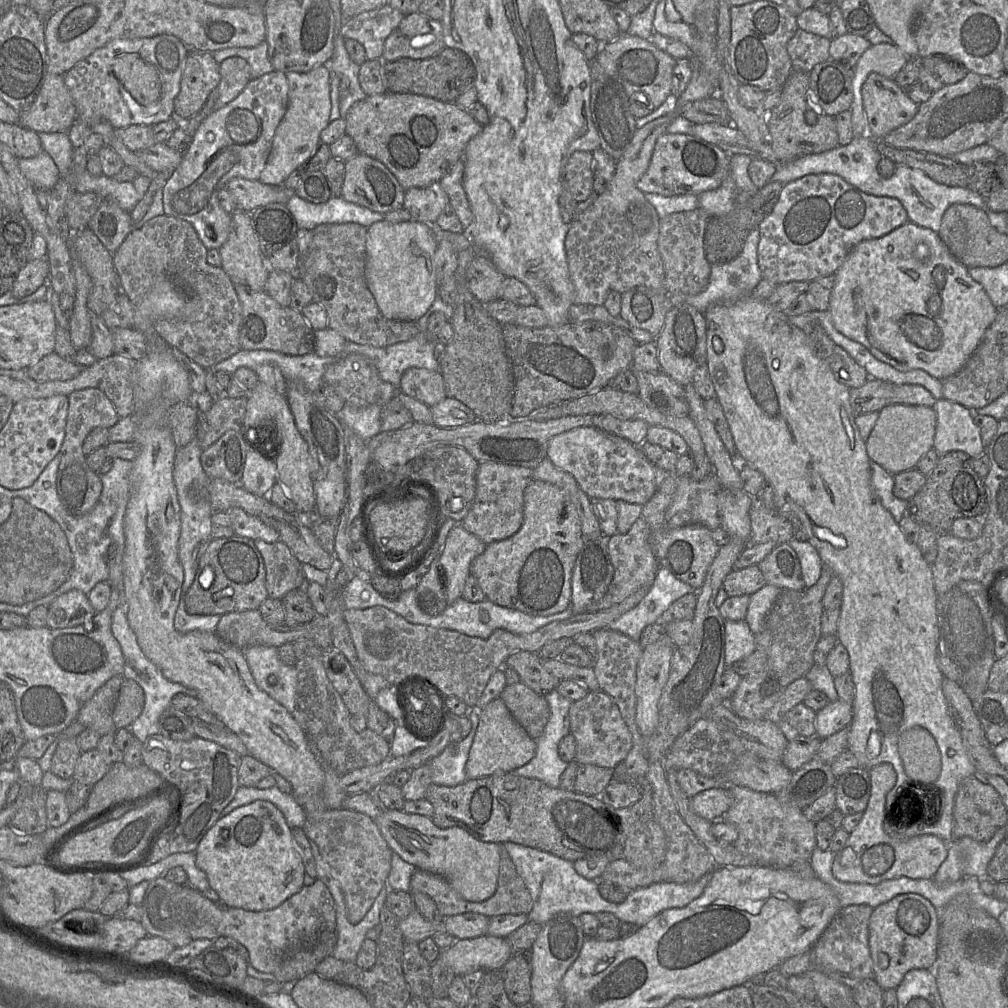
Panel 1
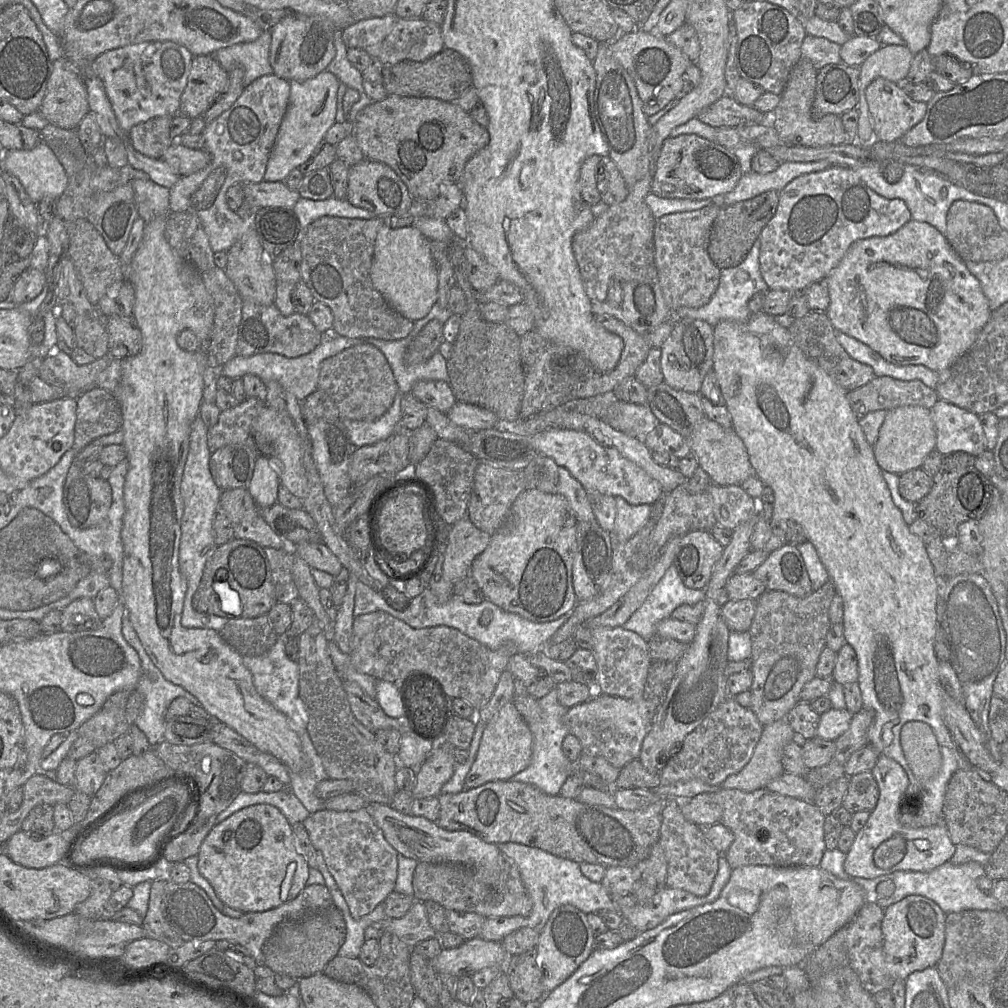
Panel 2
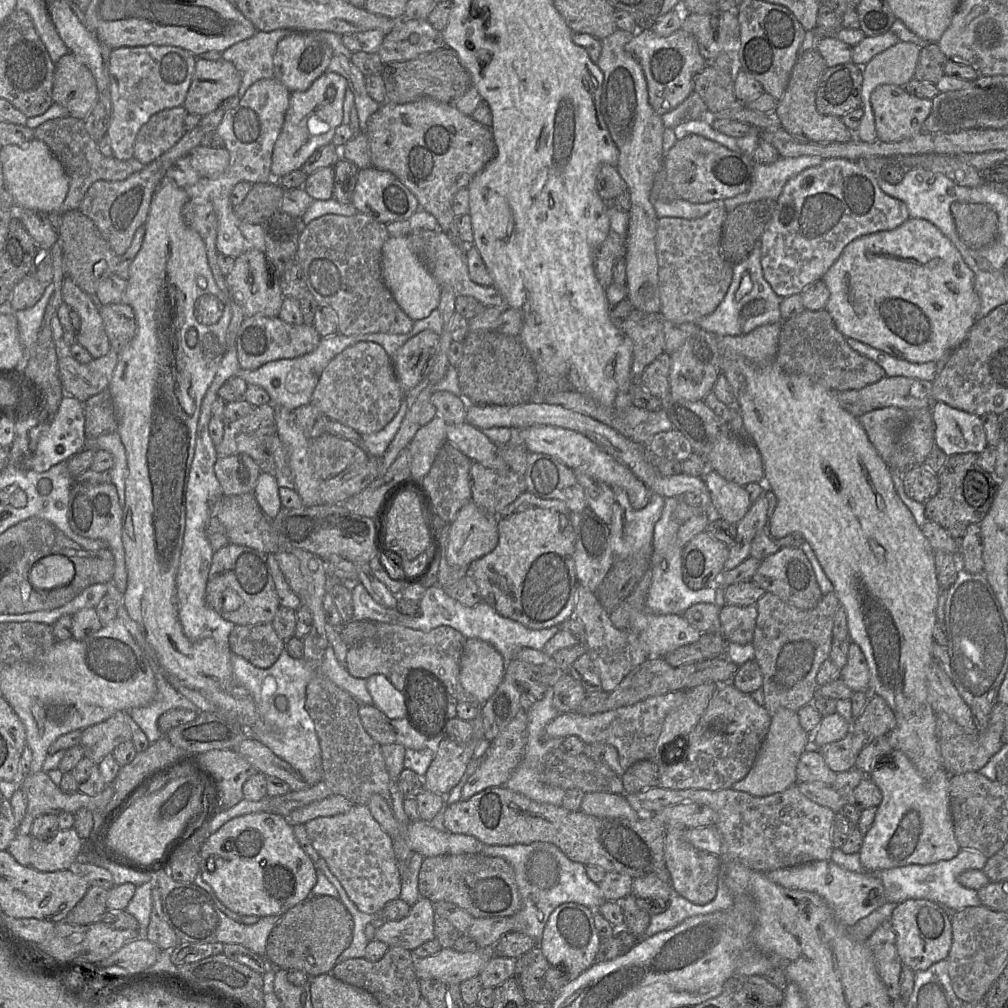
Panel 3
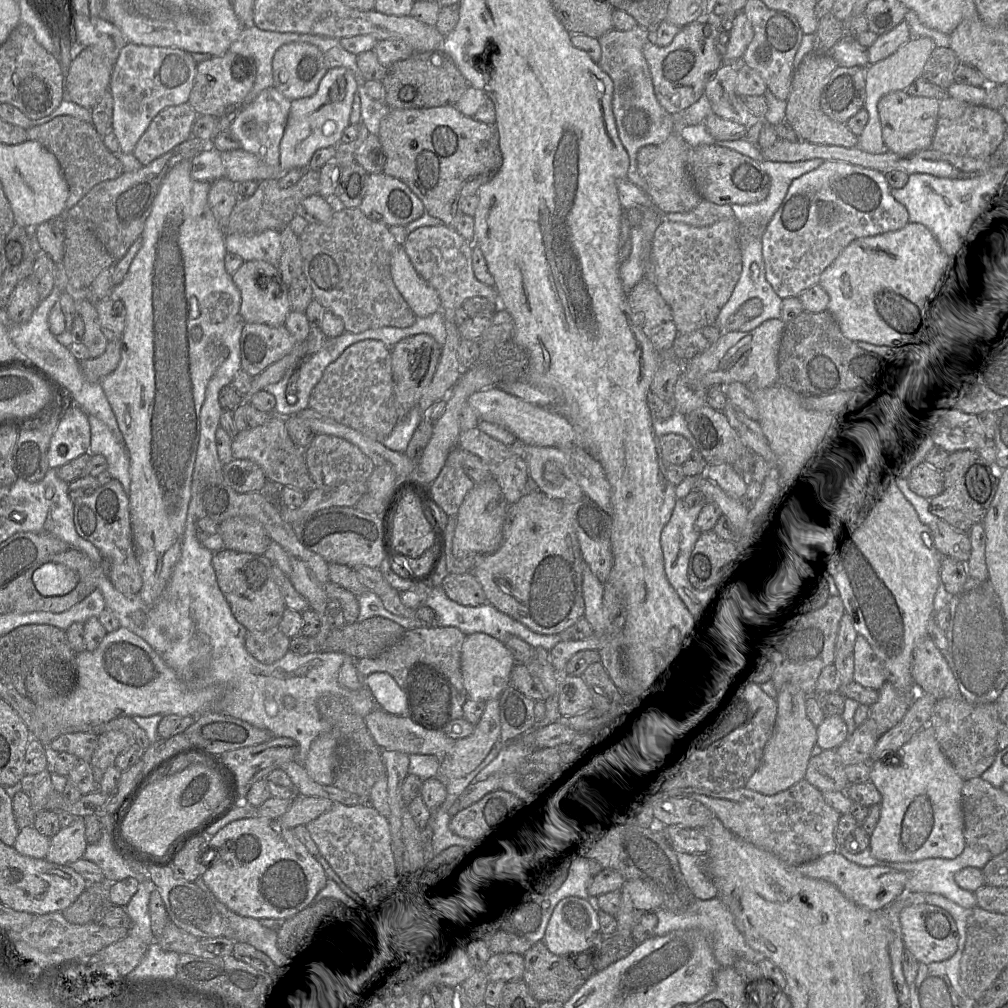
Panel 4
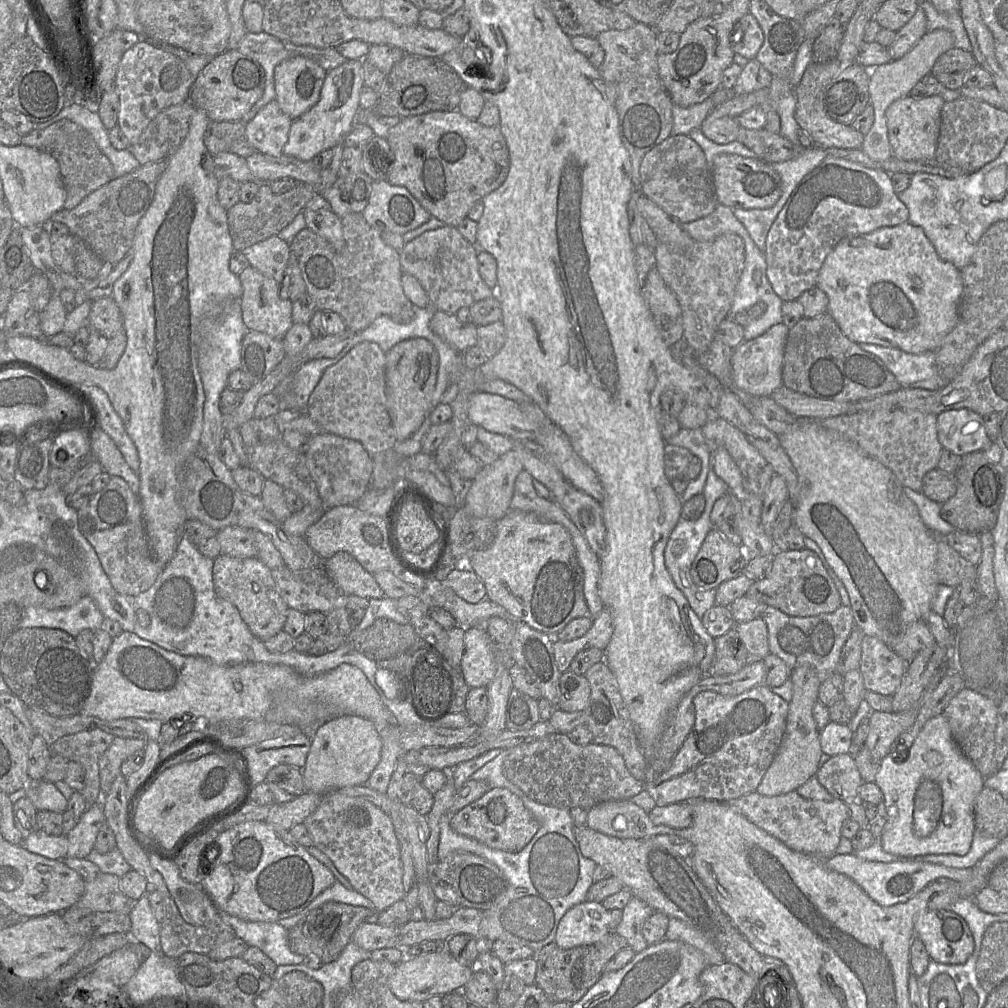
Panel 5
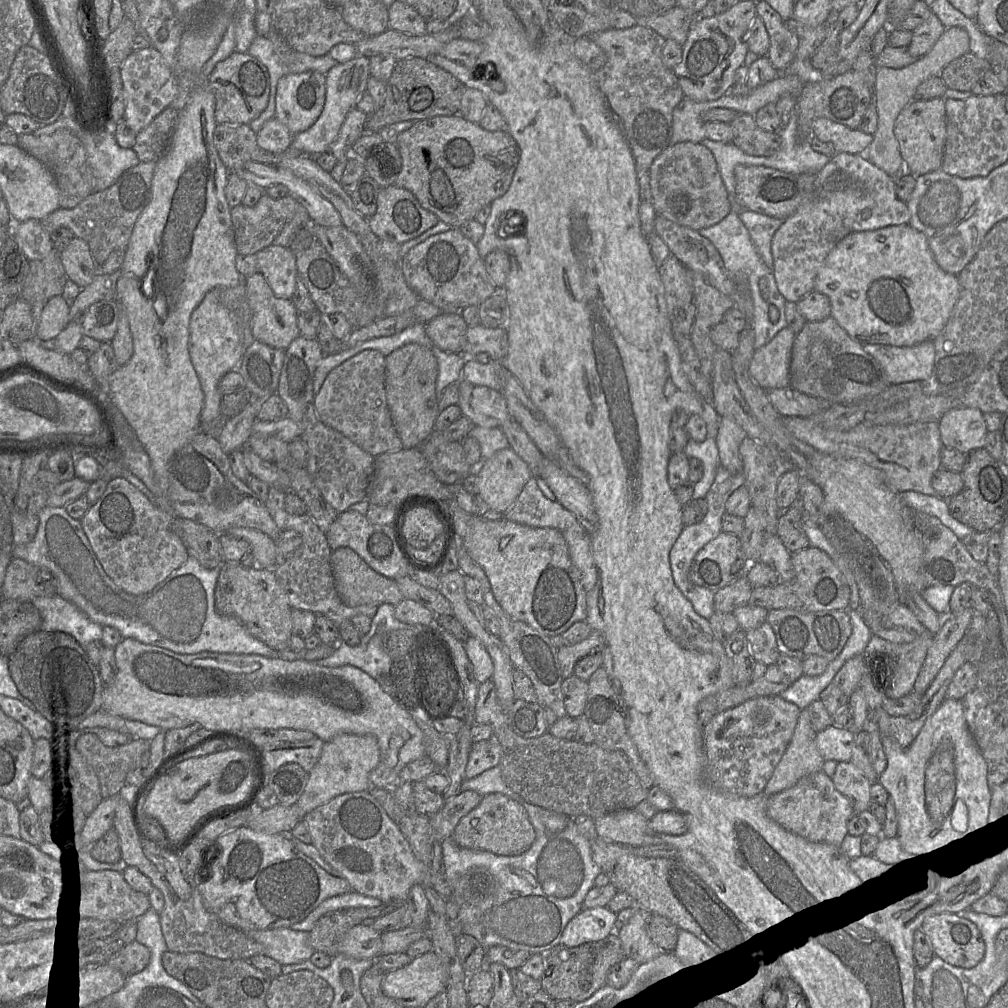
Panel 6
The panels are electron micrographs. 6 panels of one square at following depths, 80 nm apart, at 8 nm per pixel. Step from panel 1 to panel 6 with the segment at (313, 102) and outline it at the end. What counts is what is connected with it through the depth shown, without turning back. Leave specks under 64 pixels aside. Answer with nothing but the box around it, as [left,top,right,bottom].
[289,56,370,157]

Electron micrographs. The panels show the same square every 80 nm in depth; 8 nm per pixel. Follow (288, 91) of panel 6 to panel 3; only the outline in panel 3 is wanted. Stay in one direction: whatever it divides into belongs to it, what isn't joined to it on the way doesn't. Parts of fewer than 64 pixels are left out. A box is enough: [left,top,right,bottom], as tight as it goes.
[273,32,332,93]

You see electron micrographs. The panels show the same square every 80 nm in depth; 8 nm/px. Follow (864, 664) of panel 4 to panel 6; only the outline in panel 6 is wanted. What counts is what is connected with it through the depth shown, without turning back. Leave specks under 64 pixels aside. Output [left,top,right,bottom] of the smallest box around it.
[863,631,934,699]

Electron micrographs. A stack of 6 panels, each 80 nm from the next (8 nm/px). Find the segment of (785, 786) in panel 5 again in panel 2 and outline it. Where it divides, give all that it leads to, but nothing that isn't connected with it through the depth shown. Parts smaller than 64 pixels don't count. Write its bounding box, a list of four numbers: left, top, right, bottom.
[720,718,798,792]

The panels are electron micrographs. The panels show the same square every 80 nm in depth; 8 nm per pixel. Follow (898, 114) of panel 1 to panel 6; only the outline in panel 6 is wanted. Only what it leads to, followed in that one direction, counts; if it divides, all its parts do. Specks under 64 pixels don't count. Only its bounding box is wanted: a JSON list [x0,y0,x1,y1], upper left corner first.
[894,97,946,177]

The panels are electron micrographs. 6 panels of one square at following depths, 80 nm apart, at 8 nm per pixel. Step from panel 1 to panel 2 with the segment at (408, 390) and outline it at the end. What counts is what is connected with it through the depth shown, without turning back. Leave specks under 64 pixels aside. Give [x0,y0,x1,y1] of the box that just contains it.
[411,380,456,414]

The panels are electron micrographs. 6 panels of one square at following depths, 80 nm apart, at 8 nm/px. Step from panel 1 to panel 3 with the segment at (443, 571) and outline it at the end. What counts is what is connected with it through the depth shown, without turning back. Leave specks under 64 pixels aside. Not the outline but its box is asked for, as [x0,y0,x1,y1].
[447,501,498,567]

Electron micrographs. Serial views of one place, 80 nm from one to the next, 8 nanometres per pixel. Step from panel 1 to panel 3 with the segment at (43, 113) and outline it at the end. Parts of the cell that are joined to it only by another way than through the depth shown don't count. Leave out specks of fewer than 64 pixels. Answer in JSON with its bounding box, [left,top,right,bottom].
[52,53,98,120]

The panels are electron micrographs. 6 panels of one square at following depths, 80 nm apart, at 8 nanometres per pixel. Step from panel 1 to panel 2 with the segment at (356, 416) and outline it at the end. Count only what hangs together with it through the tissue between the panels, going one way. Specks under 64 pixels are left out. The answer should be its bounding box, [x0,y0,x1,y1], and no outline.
[342,392,402,448]

